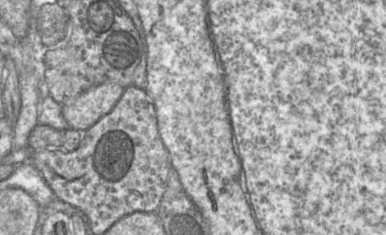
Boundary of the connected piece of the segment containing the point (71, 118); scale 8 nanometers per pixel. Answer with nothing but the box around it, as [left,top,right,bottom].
[62,82,123,131]

